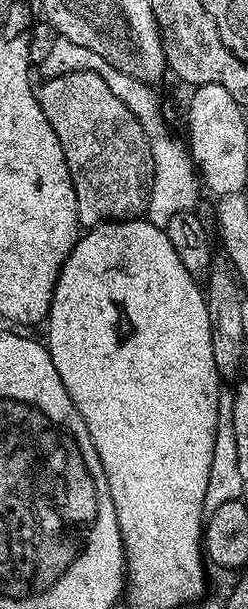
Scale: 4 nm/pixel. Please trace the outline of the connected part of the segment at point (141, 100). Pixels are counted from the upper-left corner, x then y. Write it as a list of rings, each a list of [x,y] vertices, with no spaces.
[[[62,36],[57,37],[53,53],[45,59],[43,71],[45,71],[46,77],[62,76],[72,72],[99,74],[103,78],[103,82],[107,82],[111,94],[115,94],[115,98],[119,98],[123,102],[123,106],[127,106],[127,110],[131,110],[131,114],[135,114],[135,118],[141,123],[147,134],[153,155],[153,187],[149,190],[147,209],[147,218],[152,224],[164,226],[167,222],[171,222],[171,218],[175,218],[175,214],[192,212],[198,207],[196,205],[197,188],[199,189],[197,169],[193,166],[182,137],[180,140],[179,137],[173,136],[172,130],[169,129],[169,124],[165,121],[165,108],[161,105],[161,96],[153,89],[156,87],[152,83],[139,78],[131,78],[131,74],[123,74],[119,70],[115,70],[115,66],[111,66],[111,62],[107,62],[107,58],[99,58],[99,54],[95,54],[95,50],[87,50],[87,46],[75,46],[75,42]]]

